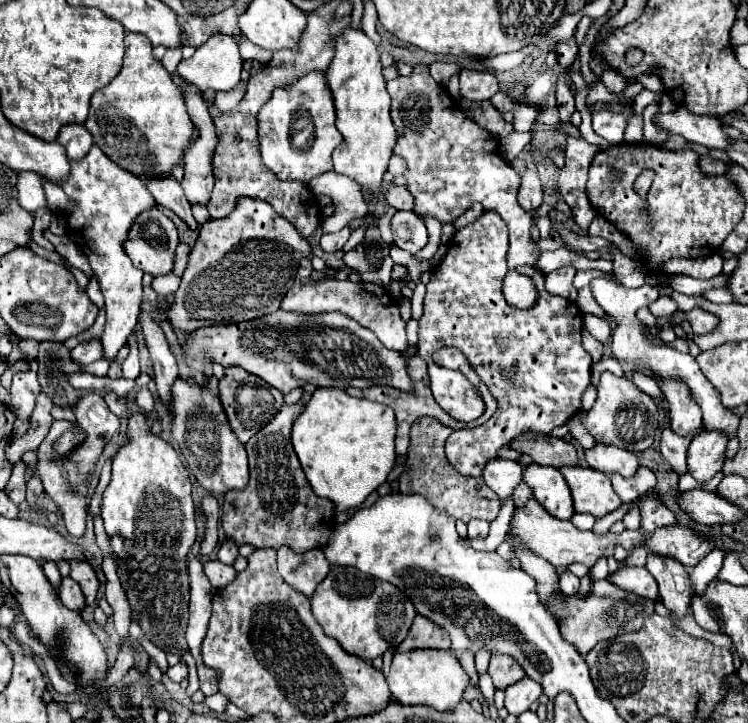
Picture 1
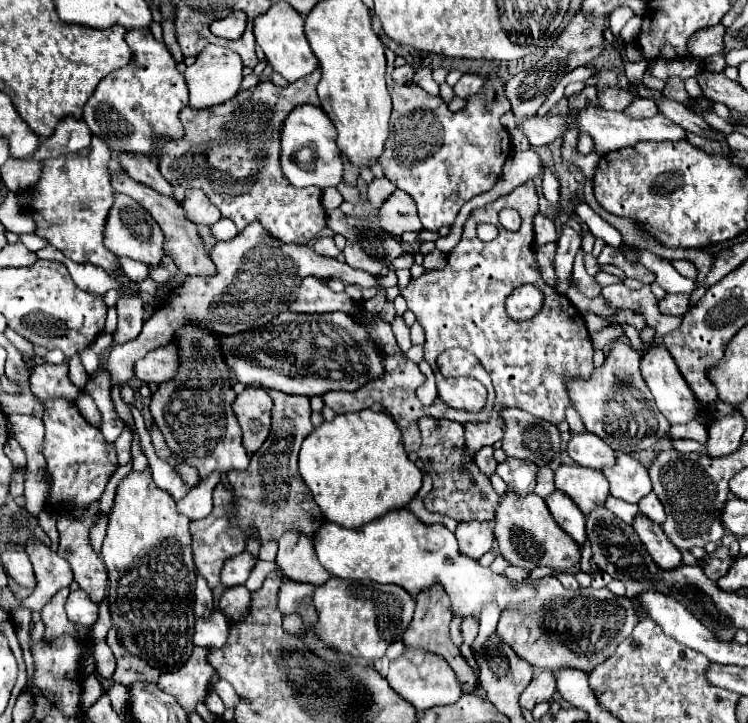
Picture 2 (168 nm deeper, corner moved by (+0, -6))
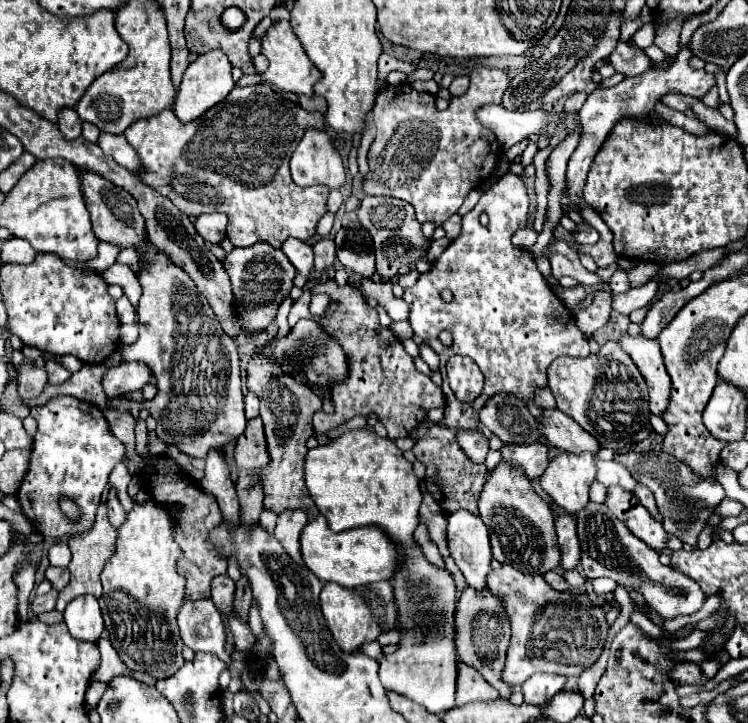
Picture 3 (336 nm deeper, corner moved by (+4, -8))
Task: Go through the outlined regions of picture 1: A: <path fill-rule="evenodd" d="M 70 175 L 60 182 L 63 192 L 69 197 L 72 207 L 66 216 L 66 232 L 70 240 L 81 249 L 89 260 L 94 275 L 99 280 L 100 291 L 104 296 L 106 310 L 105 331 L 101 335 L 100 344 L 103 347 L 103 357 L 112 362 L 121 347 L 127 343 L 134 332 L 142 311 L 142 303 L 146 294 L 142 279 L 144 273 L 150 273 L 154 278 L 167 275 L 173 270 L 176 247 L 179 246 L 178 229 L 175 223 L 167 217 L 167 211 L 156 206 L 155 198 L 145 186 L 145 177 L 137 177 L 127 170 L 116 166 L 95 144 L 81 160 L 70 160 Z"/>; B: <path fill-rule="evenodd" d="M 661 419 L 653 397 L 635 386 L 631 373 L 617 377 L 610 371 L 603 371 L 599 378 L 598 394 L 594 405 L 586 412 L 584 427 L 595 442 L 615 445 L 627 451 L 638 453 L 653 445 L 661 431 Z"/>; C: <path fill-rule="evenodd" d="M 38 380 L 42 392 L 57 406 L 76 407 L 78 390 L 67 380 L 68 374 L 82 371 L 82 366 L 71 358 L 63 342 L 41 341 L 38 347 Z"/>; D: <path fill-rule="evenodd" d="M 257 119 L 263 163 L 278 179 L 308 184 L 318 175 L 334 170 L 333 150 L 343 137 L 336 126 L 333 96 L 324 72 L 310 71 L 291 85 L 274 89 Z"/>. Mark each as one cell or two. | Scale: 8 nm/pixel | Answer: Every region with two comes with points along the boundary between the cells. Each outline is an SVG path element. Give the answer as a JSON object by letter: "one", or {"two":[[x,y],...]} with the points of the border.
{"A":{"two":[[155,206],[144,210],[134,219],[122,242],[122,249],[128,258],[144,272]]},"B":"one","C":"one","D":"one"}

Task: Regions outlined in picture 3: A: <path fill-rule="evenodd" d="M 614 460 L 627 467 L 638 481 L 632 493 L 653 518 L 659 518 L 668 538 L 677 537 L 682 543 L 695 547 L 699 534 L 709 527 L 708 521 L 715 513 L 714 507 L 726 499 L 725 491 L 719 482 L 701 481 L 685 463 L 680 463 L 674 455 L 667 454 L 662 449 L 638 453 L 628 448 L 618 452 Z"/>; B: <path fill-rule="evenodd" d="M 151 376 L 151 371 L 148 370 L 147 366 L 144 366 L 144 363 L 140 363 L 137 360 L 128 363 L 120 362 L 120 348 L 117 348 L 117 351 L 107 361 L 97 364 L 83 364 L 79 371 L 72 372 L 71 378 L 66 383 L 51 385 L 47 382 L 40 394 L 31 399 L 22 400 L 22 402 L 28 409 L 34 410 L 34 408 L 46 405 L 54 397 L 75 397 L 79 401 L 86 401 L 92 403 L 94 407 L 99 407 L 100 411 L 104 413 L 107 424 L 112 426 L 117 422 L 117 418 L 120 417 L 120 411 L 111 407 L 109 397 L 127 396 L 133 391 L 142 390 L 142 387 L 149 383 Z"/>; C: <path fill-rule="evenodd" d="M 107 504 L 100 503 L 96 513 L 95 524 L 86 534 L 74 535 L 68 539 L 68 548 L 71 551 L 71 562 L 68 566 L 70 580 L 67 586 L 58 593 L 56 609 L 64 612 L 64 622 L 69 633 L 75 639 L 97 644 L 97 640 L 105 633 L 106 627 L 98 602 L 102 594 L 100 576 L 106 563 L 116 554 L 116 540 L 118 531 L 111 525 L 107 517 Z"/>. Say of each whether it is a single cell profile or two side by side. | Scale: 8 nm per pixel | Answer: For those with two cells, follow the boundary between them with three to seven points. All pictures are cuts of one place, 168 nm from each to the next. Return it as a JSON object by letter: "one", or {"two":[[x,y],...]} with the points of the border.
{"A":{"two":[[638,482],[641,482],[651,492],[659,517]]},"B":{"two":[[120,363],[110,366],[102,375],[102,390],[108,397]]},"C":{"two":[[97,598],[91,594],[82,594],[75,597],[64,608],[64,611]]}}

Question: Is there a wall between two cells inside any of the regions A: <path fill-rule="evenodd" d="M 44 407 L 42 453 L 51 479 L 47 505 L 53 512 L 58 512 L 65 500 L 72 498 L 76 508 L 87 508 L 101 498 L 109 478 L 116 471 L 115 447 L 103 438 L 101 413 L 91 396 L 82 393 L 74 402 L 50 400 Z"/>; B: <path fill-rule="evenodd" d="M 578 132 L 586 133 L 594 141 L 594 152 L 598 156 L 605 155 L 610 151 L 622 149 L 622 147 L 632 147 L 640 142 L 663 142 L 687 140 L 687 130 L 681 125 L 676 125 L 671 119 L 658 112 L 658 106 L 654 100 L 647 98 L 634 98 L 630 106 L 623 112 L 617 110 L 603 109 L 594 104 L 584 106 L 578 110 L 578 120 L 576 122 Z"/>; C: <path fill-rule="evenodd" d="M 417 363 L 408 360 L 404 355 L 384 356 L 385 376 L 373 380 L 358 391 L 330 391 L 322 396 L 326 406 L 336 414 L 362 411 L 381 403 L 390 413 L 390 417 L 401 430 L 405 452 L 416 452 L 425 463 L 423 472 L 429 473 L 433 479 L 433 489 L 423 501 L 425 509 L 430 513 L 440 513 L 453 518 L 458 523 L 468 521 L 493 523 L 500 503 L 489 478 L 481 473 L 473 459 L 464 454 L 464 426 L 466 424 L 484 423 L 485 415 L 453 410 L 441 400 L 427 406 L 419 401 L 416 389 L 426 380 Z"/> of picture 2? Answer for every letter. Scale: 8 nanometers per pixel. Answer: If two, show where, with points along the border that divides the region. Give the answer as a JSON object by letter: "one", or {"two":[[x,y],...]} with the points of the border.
{"A":{"two":[[74,402],[78,412],[88,422],[100,429]]},"B":{"two":[[658,112],[653,116],[645,118],[631,118],[622,113]]},"C":{"two":[[464,425],[445,418],[421,416],[417,420],[419,446],[416,452]]}}

